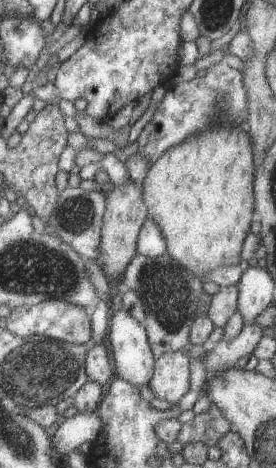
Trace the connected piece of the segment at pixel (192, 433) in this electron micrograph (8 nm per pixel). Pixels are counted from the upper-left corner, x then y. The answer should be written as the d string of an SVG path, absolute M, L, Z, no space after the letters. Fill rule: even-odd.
M212 403L207 412L197 414L191 422L182 424L178 441L183 445L203 443L208 447L217 447L219 437L227 431L235 432L235 428L234 425L227 422L219 407Z

